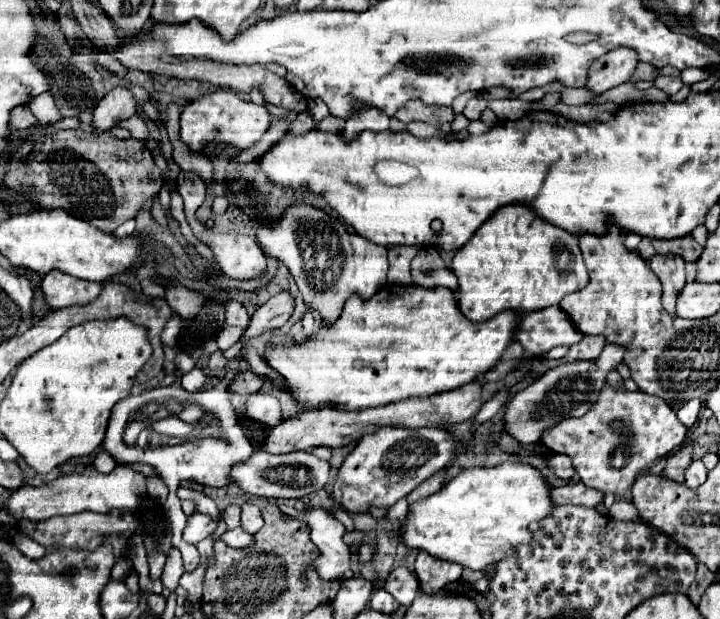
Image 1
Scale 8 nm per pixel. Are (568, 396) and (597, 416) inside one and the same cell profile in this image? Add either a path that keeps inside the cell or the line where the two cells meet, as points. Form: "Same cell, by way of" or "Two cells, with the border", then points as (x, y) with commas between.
Two cells, with the border (546, 429), (552, 428), (561, 420), (584, 416), (589, 411), (589, 408), (592, 408), (593, 404), (597, 403), (601, 390), (603, 390), (607, 383)

